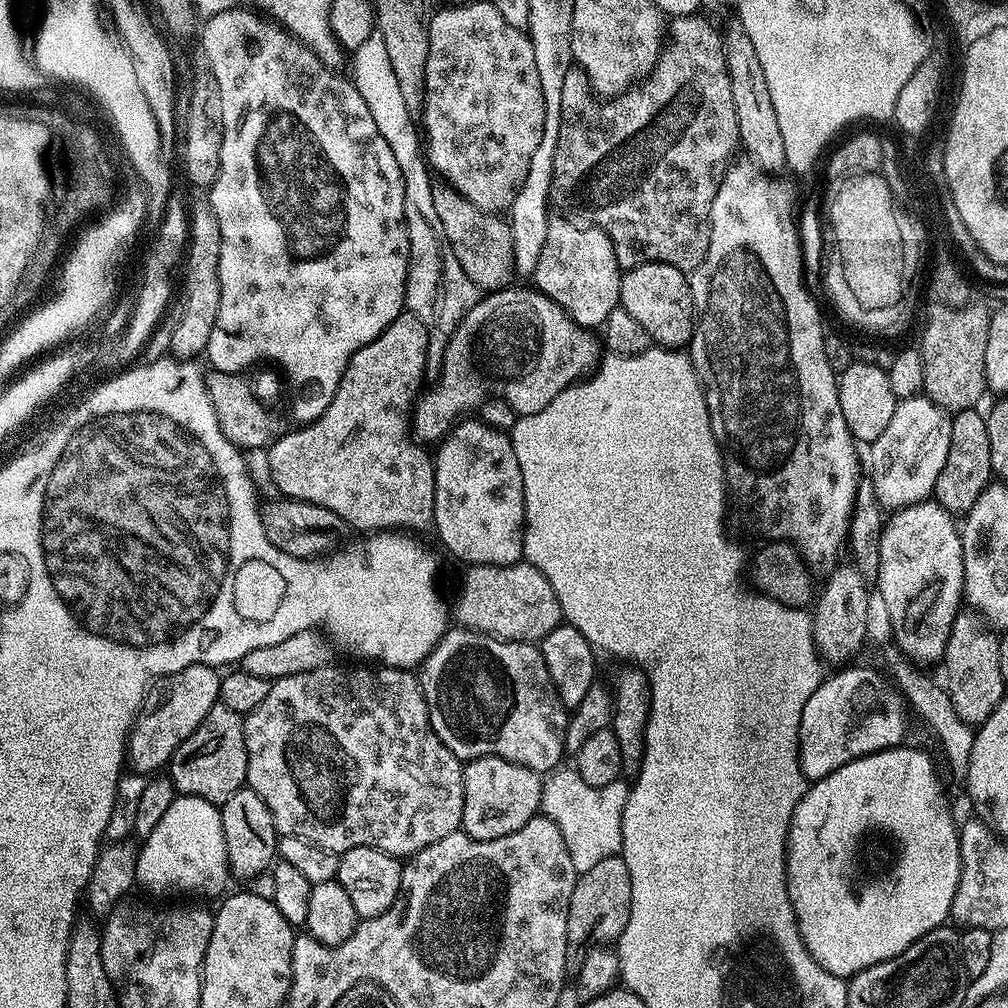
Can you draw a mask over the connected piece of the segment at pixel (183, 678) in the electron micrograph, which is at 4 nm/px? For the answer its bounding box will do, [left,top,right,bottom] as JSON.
[126,664,221,774]

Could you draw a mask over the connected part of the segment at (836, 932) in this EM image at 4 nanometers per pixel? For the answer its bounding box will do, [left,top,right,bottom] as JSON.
[788,746,960,978]

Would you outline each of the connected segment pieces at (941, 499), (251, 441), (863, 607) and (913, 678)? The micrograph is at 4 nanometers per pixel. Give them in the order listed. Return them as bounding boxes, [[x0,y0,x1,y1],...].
[[934,408,994,514],[204,370,286,450],[811,566,869,666],[884,647,975,777]]

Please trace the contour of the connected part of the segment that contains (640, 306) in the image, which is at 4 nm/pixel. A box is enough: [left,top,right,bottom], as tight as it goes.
[619,264,696,350]

